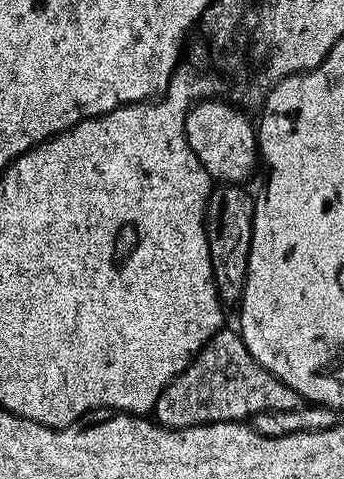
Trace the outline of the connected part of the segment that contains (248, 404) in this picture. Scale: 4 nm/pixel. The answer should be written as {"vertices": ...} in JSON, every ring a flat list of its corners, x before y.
{"vertices":[[223,327,193,356,193,362,161,392,151,410,158,425,164,429,186,429,196,425,210,425,220,421,251,419,256,413,271,411,295,411,302,408,303,398,291,387,284,385,274,373,269,373,247,351,240,332]]}

